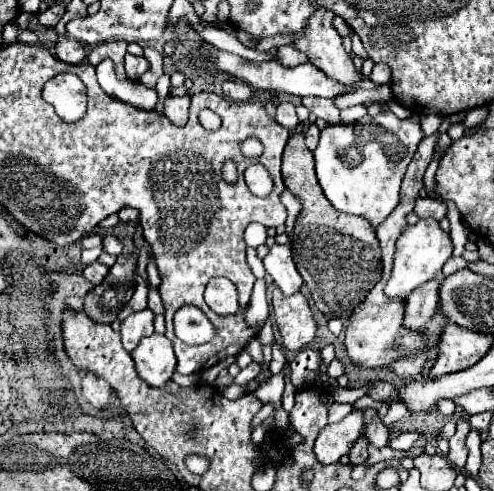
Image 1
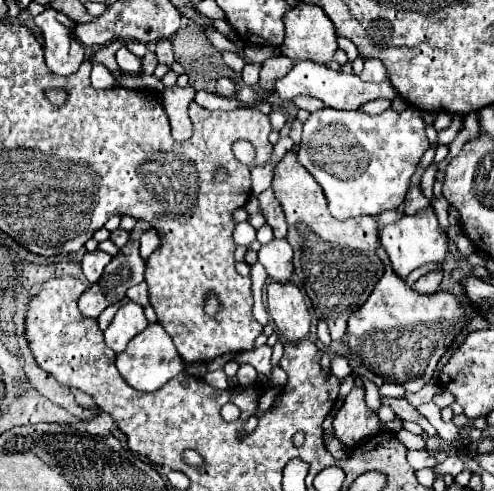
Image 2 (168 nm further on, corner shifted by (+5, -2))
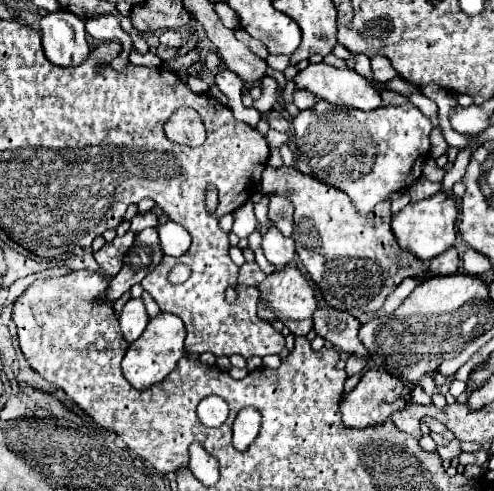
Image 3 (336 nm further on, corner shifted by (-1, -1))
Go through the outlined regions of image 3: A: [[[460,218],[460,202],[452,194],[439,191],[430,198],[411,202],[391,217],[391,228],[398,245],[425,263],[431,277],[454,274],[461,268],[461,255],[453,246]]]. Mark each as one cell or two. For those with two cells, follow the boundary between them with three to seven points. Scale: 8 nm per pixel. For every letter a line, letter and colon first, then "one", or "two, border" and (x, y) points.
A: two, border (452, 246), (438, 254), (425, 263)

